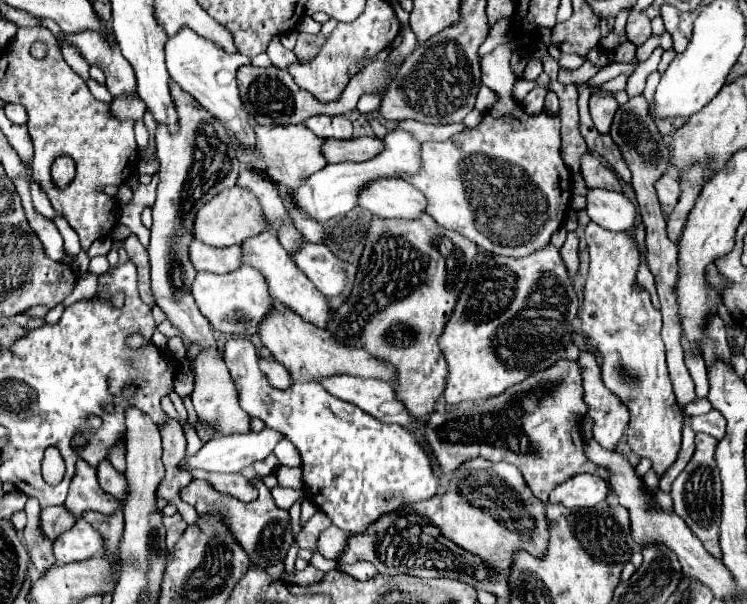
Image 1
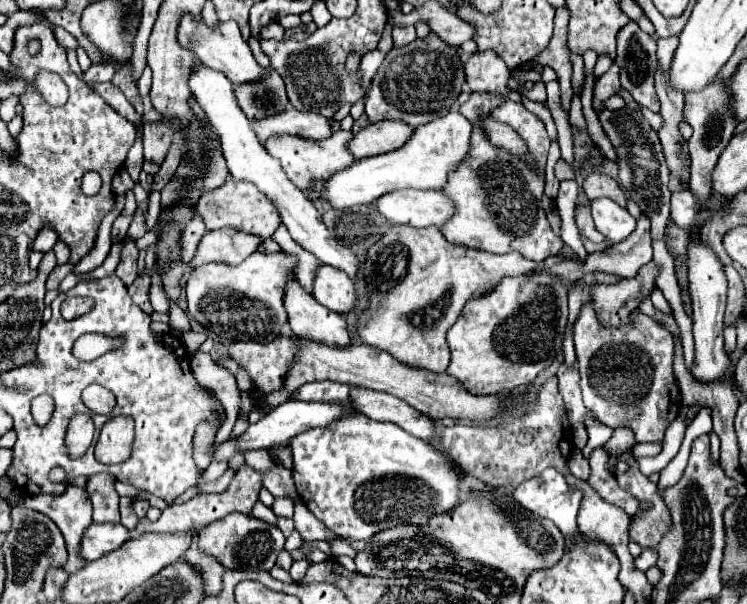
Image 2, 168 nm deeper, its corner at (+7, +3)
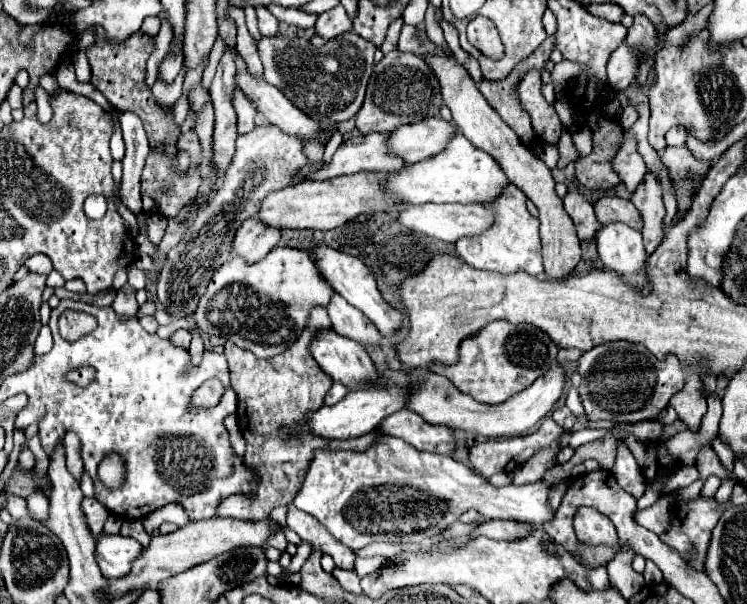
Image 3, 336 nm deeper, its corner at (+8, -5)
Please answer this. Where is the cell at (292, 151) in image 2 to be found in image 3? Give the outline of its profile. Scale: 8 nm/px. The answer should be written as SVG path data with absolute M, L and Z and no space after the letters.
M371 132L365 136L347 138L335 152L329 166L321 166L311 178L313 180L331 180L345 174L357 174L357 172L389 172L399 170L399 166L405 166L405 160L401 156L395 156L387 148L389 134Z

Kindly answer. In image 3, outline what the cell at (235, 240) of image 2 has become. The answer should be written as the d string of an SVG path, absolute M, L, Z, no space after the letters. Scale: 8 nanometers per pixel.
M249 218L237 230L233 250L247 262L257 262L277 246L279 238L281 238L279 228L273 228L261 222L259 218Z

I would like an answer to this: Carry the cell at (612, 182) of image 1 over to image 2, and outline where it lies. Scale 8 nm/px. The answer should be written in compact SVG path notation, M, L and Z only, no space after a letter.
M590 172L590 174L584 178L584 192L586 192L586 196L588 196L590 200L594 200L594 198L598 198L598 196L600 196L600 198L606 196L606 198L612 198L614 202L618 202L620 206L626 206L626 196L624 196L620 184L618 184L614 178L606 176L606 174Z

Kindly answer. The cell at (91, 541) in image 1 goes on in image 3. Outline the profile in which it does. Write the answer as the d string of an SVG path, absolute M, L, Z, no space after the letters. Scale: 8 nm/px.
M103 534L97 542L97 564L107 580L115 580L131 572L131 564L141 556L141 552L143 546L133 538Z

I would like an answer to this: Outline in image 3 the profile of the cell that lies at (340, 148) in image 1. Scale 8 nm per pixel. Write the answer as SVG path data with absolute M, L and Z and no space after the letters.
M441 116L425 118L417 124L399 126L393 130L389 138L389 150L405 158L407 164L415 164L423 158L431 158L443 152L455 132L457 128Z

